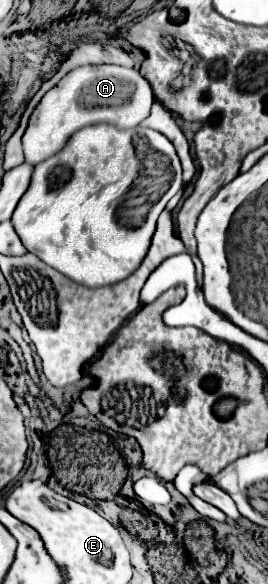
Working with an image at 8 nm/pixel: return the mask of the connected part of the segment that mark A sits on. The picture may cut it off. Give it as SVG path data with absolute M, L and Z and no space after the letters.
M86 65L86 67L78 67L74 71L70 71L56 87L52 87L42 101L38 103L38 107L34 109L28 129L24 133L24 155L26 161L32 165L42 163L44 159L56 155L58 151L64 149L64 145L70 141L70 137L86 127L86 125L96 125L96 123L110 123L116 125L118 129L132 129L136 125L140 125L146 119L146 107L152 107L154 103L154 95L150 89L150 83L136 71L136 69L126 69L126 67L118 67L118 65Z

